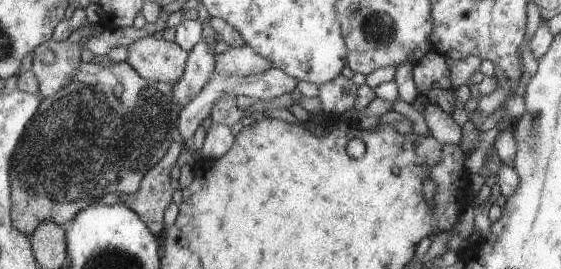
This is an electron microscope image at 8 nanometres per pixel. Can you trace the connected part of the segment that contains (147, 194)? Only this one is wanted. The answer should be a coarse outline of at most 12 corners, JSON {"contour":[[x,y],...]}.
{"contour":[[172,141],[138,192],[119,196],[154,235],[175,191],[170,170],[182,150]]}

